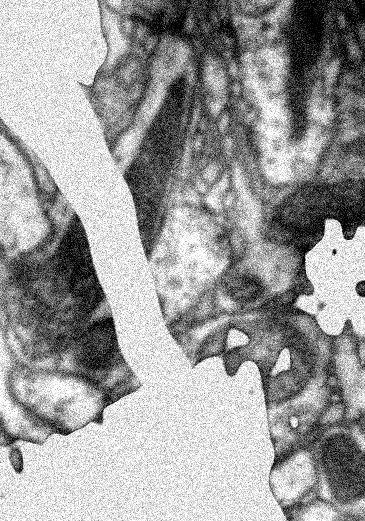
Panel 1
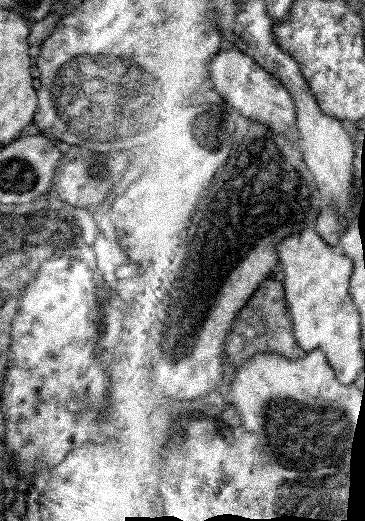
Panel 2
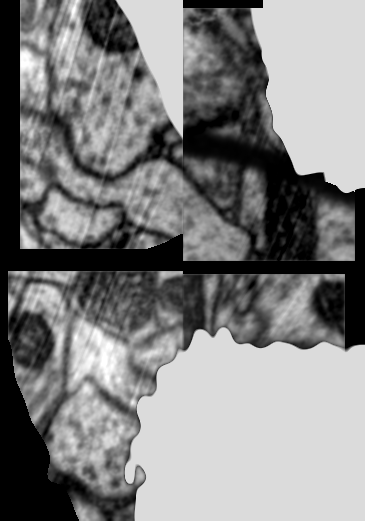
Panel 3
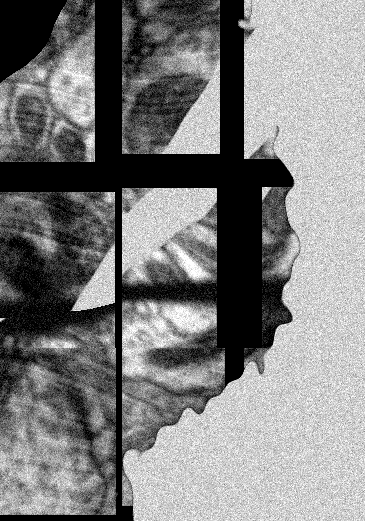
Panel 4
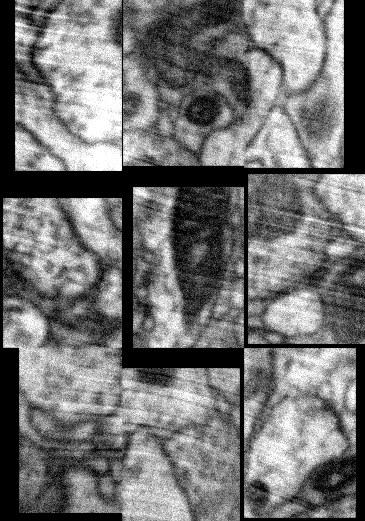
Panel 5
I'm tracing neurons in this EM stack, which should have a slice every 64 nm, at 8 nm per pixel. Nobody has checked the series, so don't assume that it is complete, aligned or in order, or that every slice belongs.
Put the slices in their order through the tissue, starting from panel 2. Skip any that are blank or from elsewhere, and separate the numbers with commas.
2, 1, 3, 4, 5

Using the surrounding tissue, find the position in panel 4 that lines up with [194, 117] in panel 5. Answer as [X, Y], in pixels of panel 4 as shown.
[82, 157]

